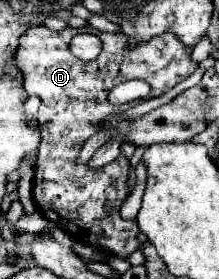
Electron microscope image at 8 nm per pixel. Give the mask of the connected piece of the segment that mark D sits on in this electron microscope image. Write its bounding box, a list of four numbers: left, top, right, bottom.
[16,25,198,257]

